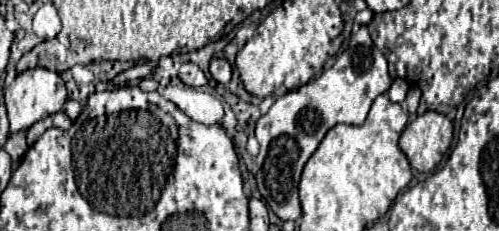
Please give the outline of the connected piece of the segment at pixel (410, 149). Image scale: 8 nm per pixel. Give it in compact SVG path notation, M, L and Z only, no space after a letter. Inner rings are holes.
M439 112L417 116L401 134L399 148L417 172L433 172L449 150L453 140L453 124Z

